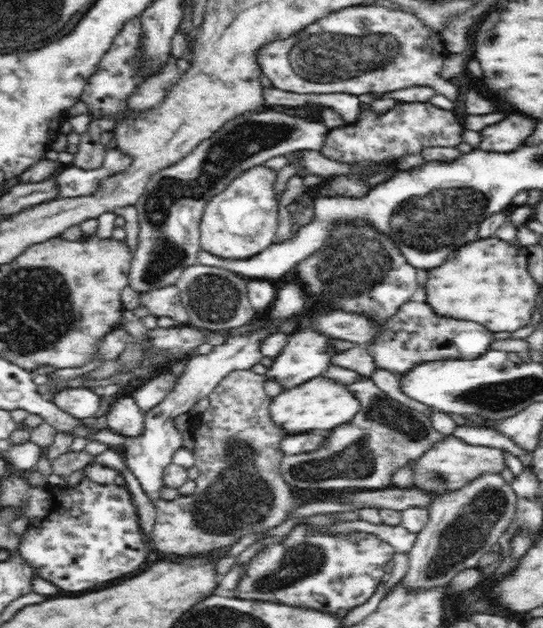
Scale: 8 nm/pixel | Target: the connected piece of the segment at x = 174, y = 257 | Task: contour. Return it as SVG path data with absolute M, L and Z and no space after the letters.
M282 112L237 115L210 138L204 139L184 160L160 170L148 181L135 206L140 231L138 248L130 258L128 286L138 293L170 286L180 278L184 269L196 264L196 254L201 248L199 224L206 203L220 194L234 178L239 178L244 170L295 151L320 150L330 128L306 120Z

